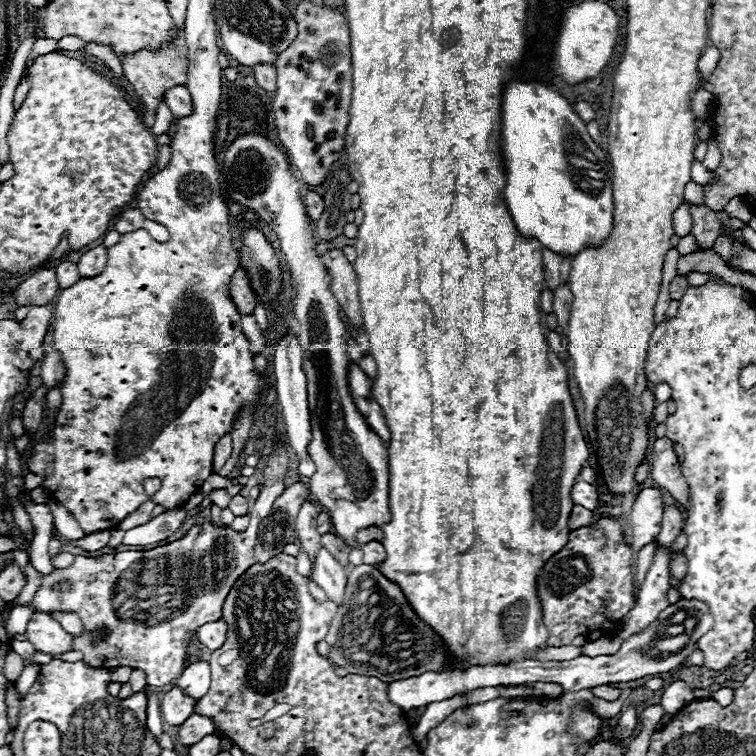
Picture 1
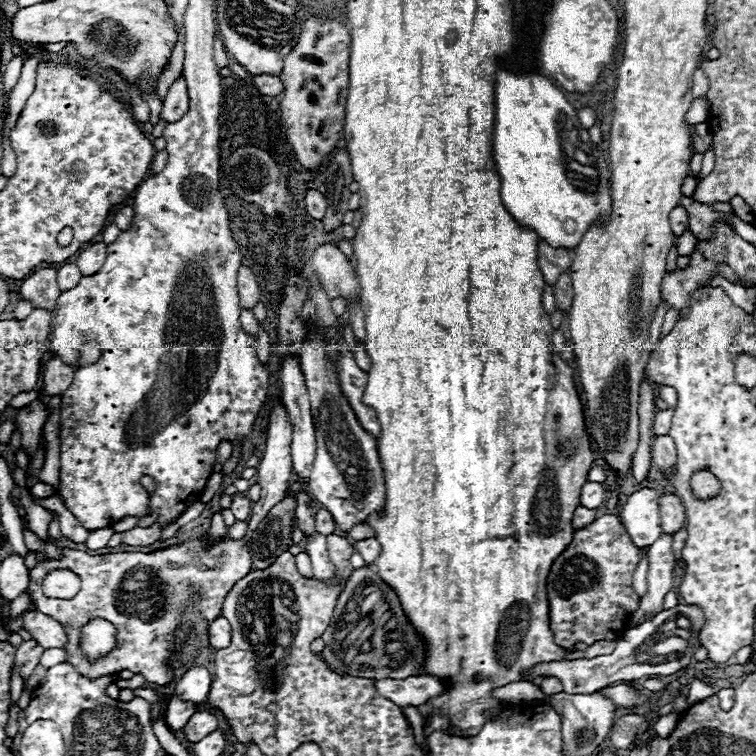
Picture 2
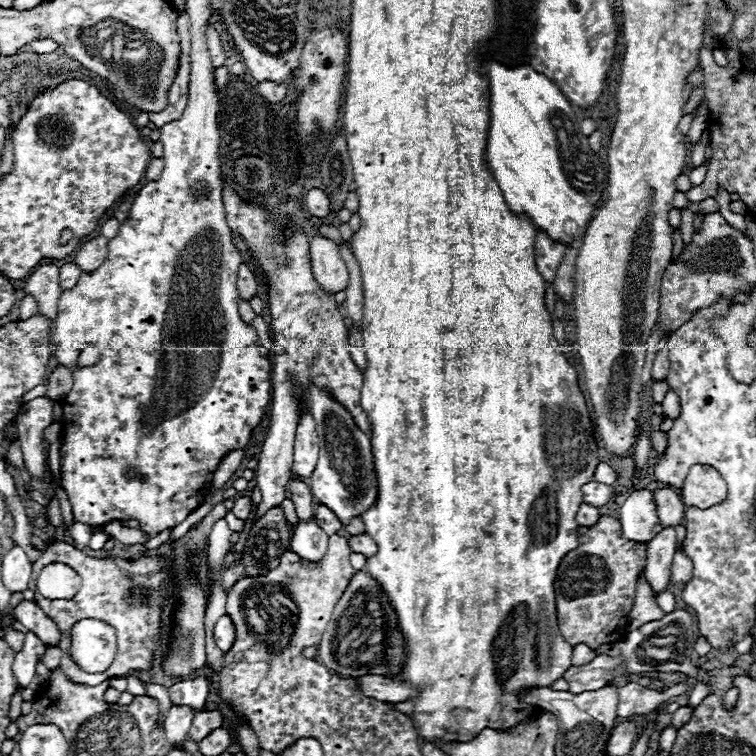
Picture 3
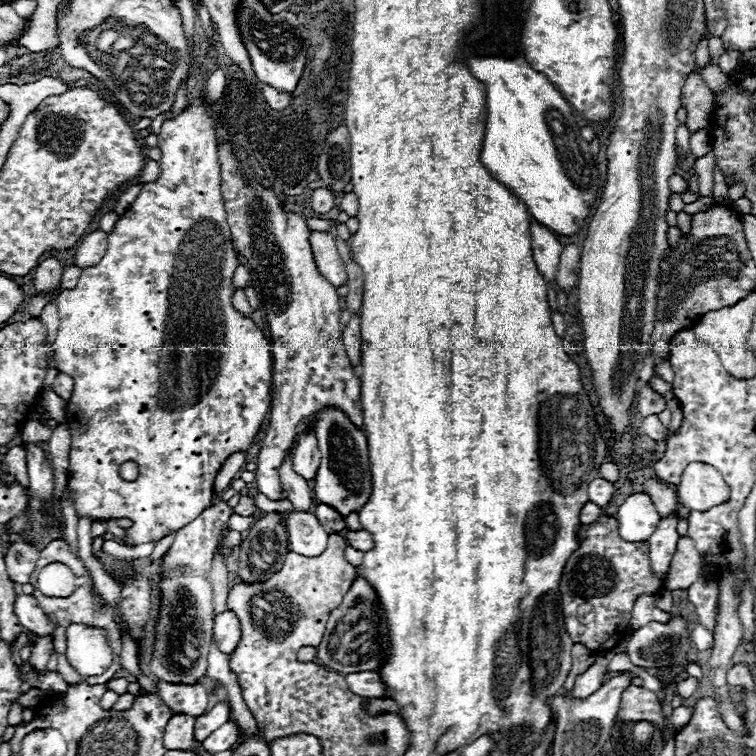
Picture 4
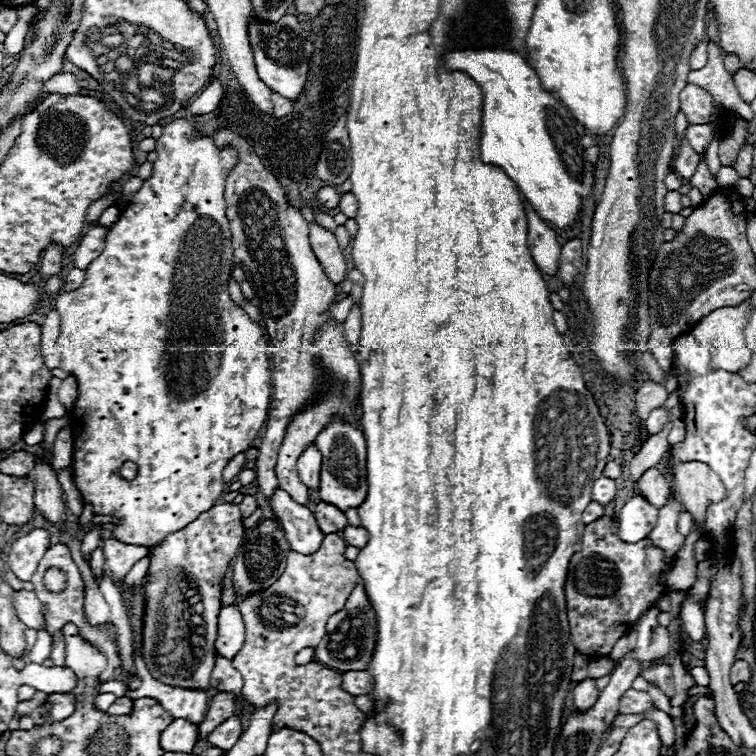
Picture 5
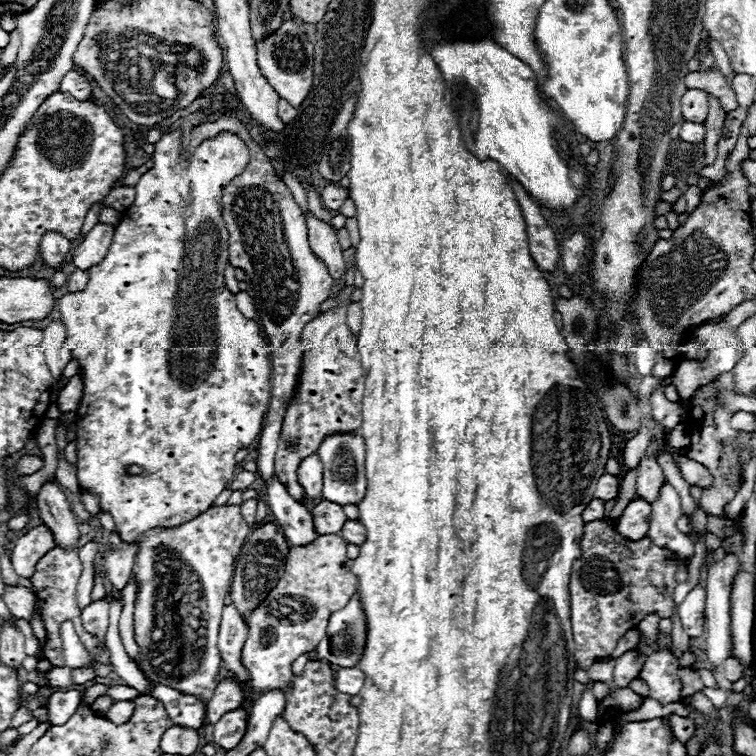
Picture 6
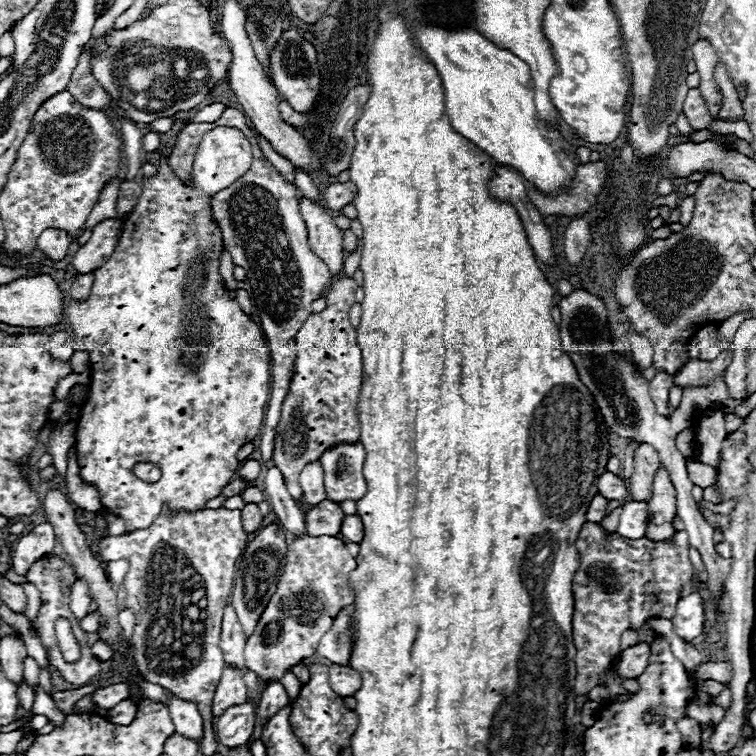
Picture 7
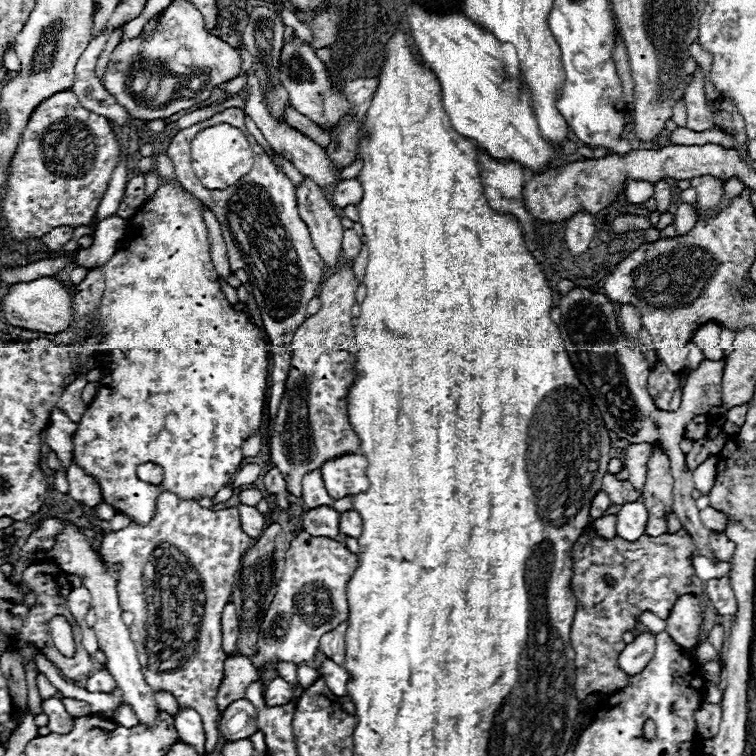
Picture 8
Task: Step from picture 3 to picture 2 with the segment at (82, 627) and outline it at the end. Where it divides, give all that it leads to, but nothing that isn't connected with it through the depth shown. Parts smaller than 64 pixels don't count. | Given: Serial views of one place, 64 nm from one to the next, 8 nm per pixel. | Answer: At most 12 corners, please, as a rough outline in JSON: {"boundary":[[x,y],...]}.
{"boundary":[[106,620],[82,628],[82,650],[96,658],[112,650],[116,628]]}

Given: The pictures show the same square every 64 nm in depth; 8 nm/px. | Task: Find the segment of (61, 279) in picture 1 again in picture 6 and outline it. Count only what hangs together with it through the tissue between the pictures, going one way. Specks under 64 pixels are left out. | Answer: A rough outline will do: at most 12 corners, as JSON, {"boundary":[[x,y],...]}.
{"boundary":[[74,270],[66,280],[66,290],[76,292],[88,284],[88,272]]}

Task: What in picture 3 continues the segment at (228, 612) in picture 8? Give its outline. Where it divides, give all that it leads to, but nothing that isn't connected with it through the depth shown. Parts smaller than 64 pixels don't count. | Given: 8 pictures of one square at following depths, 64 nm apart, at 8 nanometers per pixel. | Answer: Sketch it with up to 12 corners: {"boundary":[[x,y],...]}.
{"boundary":[[222,616],[214,626],[216,646],[228,652],[234,644],[234,624]]}

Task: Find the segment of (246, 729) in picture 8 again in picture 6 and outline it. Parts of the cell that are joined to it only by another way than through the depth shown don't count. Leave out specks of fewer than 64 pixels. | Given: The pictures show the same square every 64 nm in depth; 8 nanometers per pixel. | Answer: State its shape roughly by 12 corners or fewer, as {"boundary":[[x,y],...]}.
{"boundary":[[246,710],[216,722],[212,742],[224,750],[246,734]]}

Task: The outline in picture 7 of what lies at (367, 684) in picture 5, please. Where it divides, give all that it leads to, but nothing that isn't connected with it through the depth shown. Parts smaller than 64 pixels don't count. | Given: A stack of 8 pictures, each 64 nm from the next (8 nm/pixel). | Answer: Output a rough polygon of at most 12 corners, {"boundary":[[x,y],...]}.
{"boundary":[[330,666],[330,686],[354,696],[362,676],[350,666]]}

